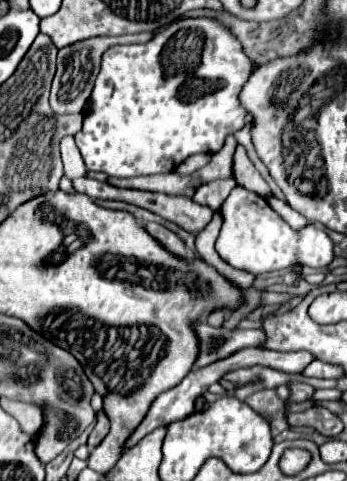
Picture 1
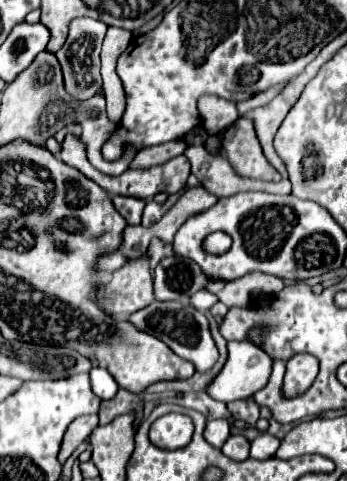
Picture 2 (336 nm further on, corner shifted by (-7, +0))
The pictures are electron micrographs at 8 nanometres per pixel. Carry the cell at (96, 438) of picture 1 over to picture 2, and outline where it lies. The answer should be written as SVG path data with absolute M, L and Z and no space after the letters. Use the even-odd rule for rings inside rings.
M118 390L118 394L112 400L104 400L104 404L100 404L100 412L98 412L100 424L108 424L116 416L128 414L134 410L142 414L142 398L128 390Z

